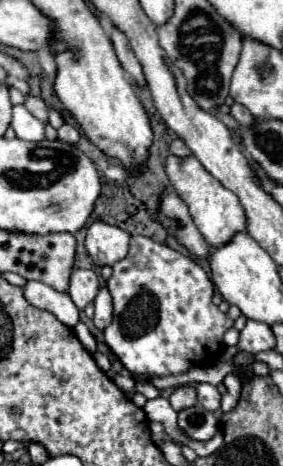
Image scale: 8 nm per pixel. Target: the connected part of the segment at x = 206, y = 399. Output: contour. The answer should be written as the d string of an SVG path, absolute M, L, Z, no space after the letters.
M199 383L197 385L197 399L199 399L199 405L203 405L207 411L217 411L221 407L221 393L215 385Z

